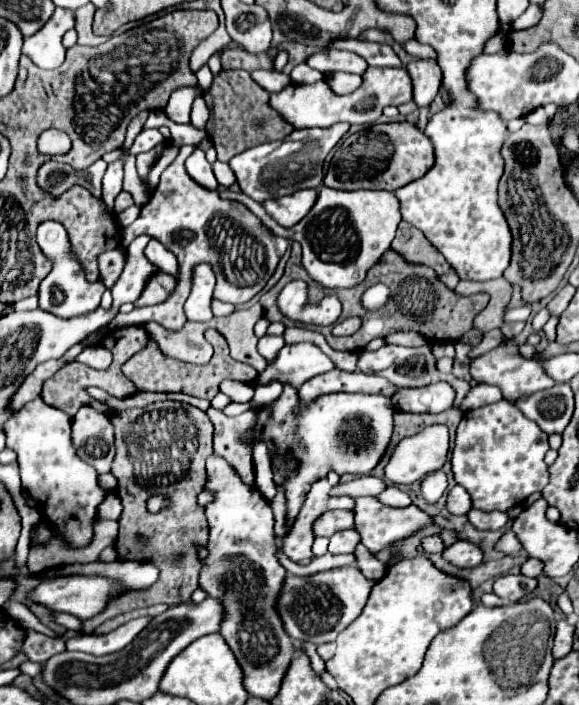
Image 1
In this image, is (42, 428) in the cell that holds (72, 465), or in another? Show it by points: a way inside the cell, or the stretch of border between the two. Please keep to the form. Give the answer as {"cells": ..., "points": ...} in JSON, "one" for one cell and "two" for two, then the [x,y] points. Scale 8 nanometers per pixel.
{"cells":"one","points":[[60,445]]}

